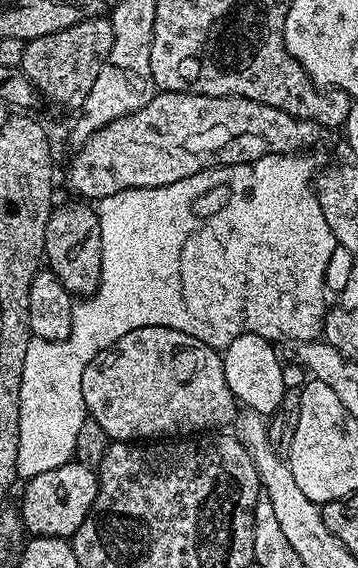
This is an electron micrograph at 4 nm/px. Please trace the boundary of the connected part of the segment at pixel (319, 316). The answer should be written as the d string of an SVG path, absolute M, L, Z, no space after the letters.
M297 153L295 155L267 155L253 163L239 163L233 167L210 167L202 173L194 173L190 177L186 177L182 181L174 181L170 185L162 185L161 187L143 187L142 189L126 189L122 193L114 193L110 197L99 200L98 214L100 224L102 225L102 273L100 274L100 284L93 295L81 298L78 305L73 306L73 325L70 327L70 335L65 340L60 340L57 343L48 343L46 340L36 339L30 349L26 349L26 366L22 368L22 397L20 398L20 416L18 417L18 469L17 476L21 480L27 481L38 477L38 473L50 473L50 469L58 469L62 465L73 462L76 454L76 442L78 441L78 433L82 430L82 421L86 418L85 407L82 397L82 373L86 370L86 365L94 360L95 355L107 347L114 345L120 338L126 336L131 330L140 329L143 326L168 326L176 330L181 330L182 333L190 334L196 337L198 341L208 343L209 346L215 349L223 349L230 345L230 341L234 341L234 337L245 335L246 333L254 333L261 335L273 341L279 339L292 339L296 343L311 343L321 338L324 329L324 316L326 314L326 306L324 307L324 279L320 275L324 275L328 271L328 266L332 263L332 254L338 251L336 239L330 231L329 225L321 218L319 201L316 200L314 187L314 170L312 171L312 159L308 153Z

